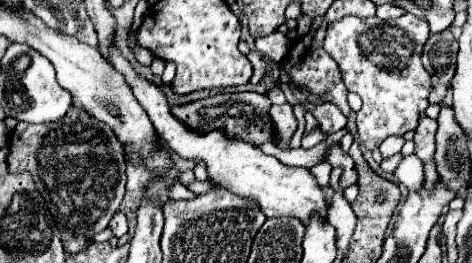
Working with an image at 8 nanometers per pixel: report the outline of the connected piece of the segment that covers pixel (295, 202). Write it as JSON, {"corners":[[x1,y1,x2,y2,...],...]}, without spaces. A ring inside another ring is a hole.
{"corners":[[115,44,111,46,111,60,109,62,113,64,113,68,117,72,121,72,125,76,127,84,131,84,135,98,139,100,143,110,149,114,153,126,159,130,163,140,167,140,167,146,187,160,203,160,207,164,207,172,209,172,209,178,213,182,225,184,225,188,231,188,235,194,255,200,267,218,282,216,297,218,305,226,309,224,313,214,327,220,325,194,319,188,313,174,309,172,309,168,285,166,277,158,263,154,259,148,251,148,251,144,243,144,243,140,227,138,225,132,211,132,207,136,197,136,197,132,183,128,183,124,179,124,179,120,175,120,175,116,169,112,163,90,159,86,139,78,135,74,135,70,129,66,129,62,121,56,121,52]]}

